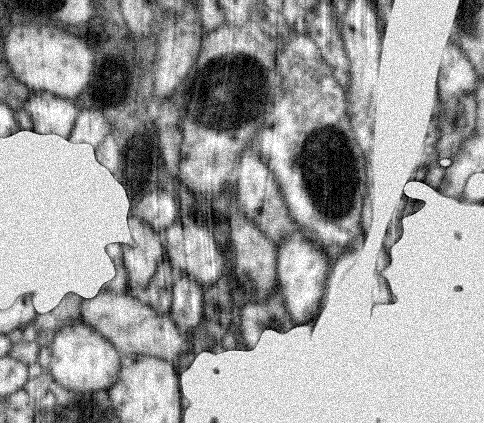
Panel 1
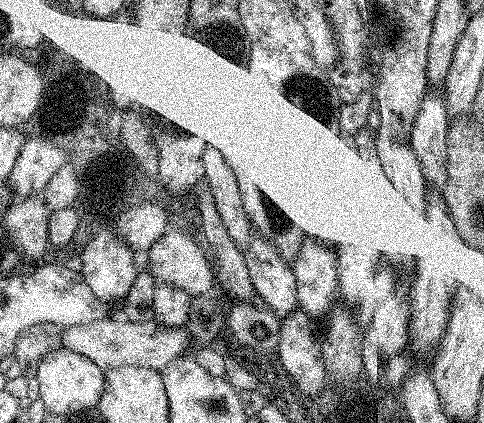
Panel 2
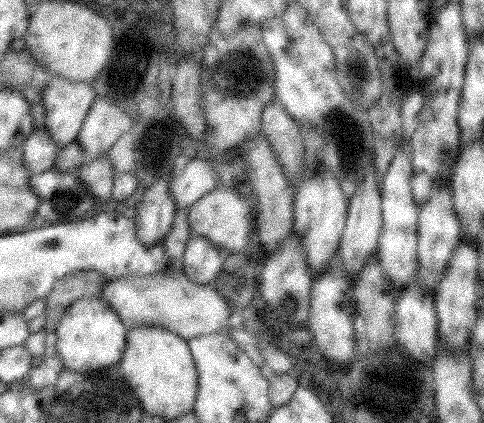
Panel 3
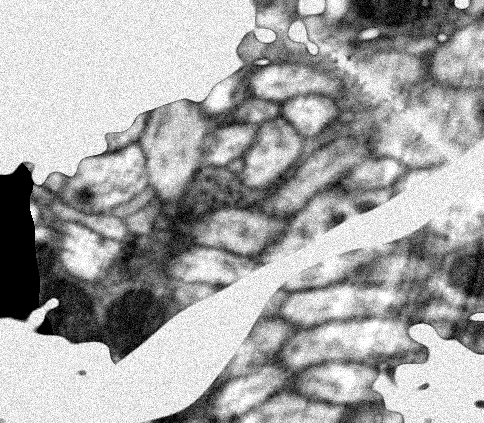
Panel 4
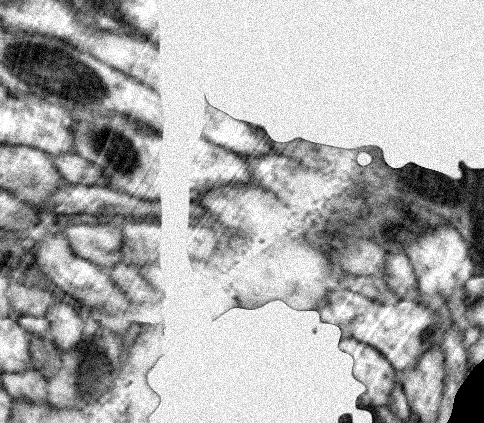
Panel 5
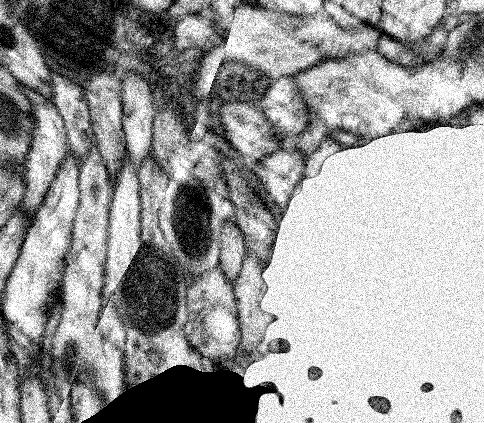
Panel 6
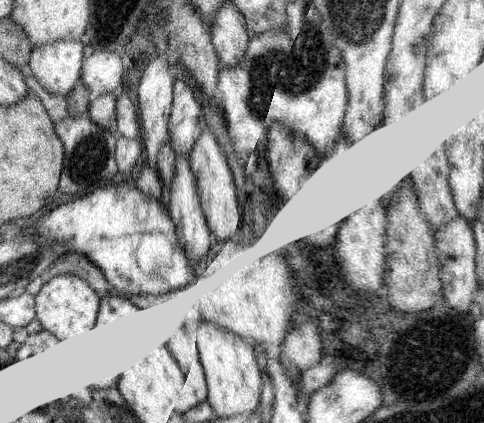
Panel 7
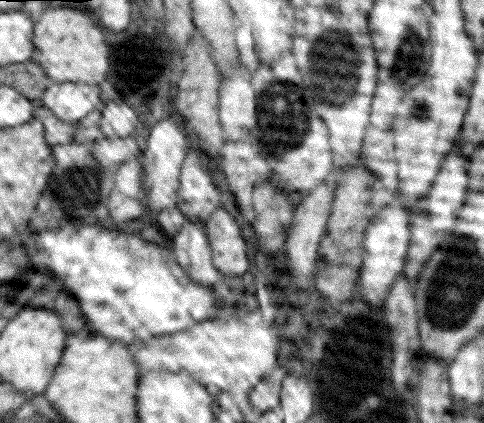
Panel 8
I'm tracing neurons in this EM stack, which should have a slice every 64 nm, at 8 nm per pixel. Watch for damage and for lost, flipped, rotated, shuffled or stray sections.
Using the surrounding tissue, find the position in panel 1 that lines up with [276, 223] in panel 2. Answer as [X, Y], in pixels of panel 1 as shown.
[329, 208]

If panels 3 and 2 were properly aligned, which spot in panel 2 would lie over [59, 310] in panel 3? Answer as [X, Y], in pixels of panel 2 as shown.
[32, 359]

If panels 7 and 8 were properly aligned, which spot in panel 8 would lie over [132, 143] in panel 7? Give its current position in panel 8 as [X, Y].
[128, 199]

